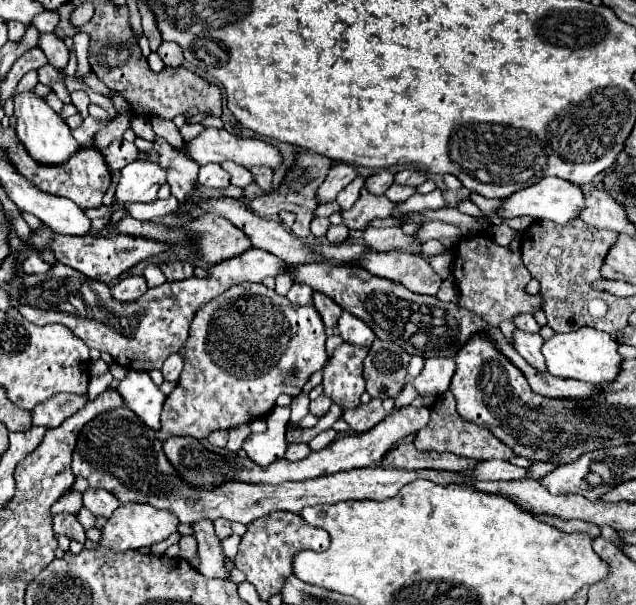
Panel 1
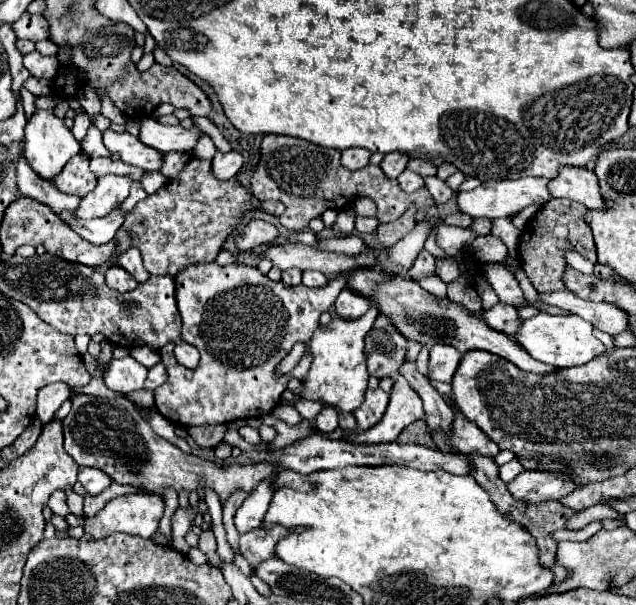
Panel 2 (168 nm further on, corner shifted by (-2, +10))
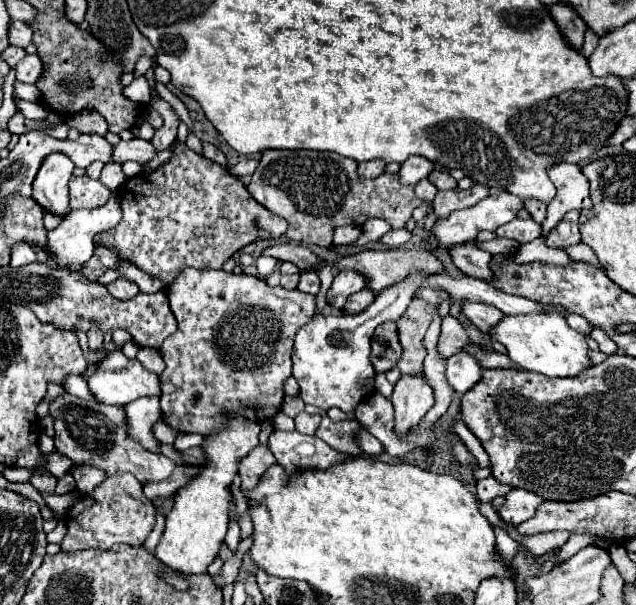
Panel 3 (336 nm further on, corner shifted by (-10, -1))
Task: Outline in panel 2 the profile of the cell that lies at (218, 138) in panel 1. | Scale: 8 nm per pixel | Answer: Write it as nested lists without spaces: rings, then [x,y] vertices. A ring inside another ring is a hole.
[[[152,117],[142,119],[140,123],[140,135],[138,139],[152,149],[158,149],[162,153],[168,151],[192,151],[198,137],[202,135],[202,131],[198,131],[196,127],[190,127],[188,131],[180,125],[170,127],[170,125],[160,125],[158,121],[154,121]]]

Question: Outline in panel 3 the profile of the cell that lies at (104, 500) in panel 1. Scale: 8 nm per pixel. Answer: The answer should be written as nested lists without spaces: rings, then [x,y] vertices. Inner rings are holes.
[[[74,466],[72,472],[74,472],[76,488],[84,496],[94,492],[94,488],[106,480],[106,472],[98,472],[98,468],[90,468],[90,466]]]

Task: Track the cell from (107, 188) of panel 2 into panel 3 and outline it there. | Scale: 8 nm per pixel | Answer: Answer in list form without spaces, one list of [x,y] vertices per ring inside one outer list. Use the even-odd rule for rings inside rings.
[[[112,192],[108,202],[100,208],[70,210],[62,220],[62,224],[56,230],[48,232],[48,244],[50,244],[54,266],[66,268],[66,270],[80,270],[80,266],[86,264],[94,254],[94,236],[108,228],[114,228],[114,224],[118,224],[120,220],[122,220],[122,208],[120,208],[118,192]]]

